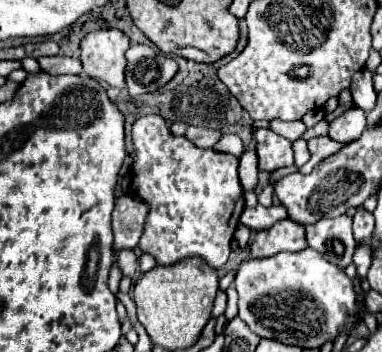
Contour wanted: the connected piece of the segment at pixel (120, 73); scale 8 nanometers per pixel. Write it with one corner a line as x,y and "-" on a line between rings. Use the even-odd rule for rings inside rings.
102,28
90,32
80,42
84,72
106,86
124,88
126,86
126,50
130,48
130,38
118,28

